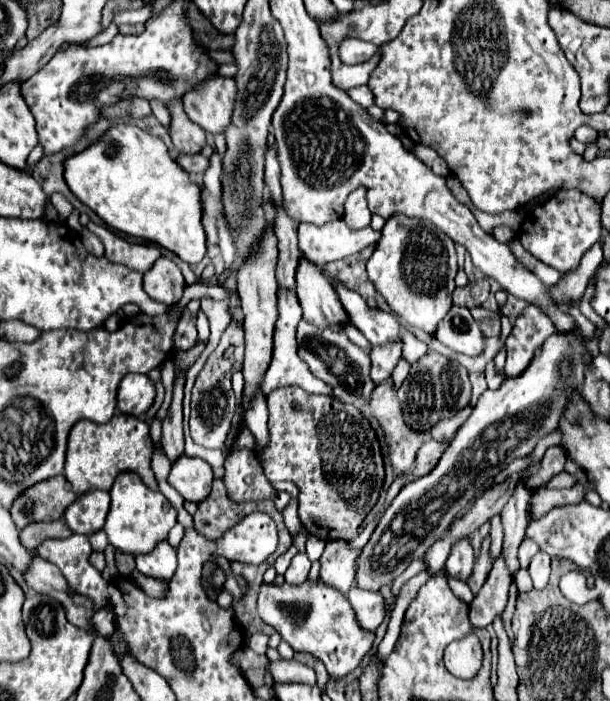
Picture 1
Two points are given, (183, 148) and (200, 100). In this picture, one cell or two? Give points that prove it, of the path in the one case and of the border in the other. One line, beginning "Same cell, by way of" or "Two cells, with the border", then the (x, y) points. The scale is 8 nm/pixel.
Two cells, with the border (182, 102), (187, 117), (206, 132)

